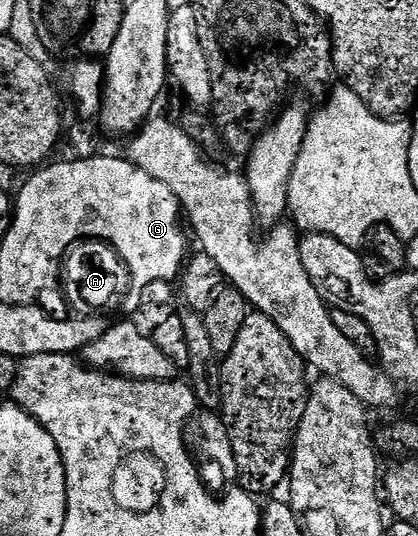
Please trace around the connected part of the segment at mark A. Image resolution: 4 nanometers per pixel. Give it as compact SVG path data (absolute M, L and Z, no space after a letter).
M85 240L77 242L61 263L60 286L73 313L82 318L94 318L123 305L130 290L130 273L111 243Z

